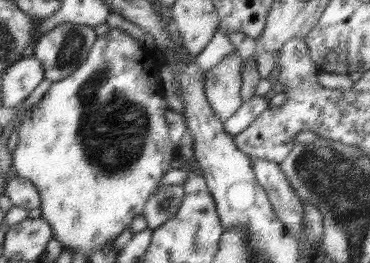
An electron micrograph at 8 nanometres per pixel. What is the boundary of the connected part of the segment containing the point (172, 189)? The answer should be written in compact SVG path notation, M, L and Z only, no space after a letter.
M182 185L160 186L143 208L142 215L147 221L147 227L154 230L169 221L177 213L183 198Z

